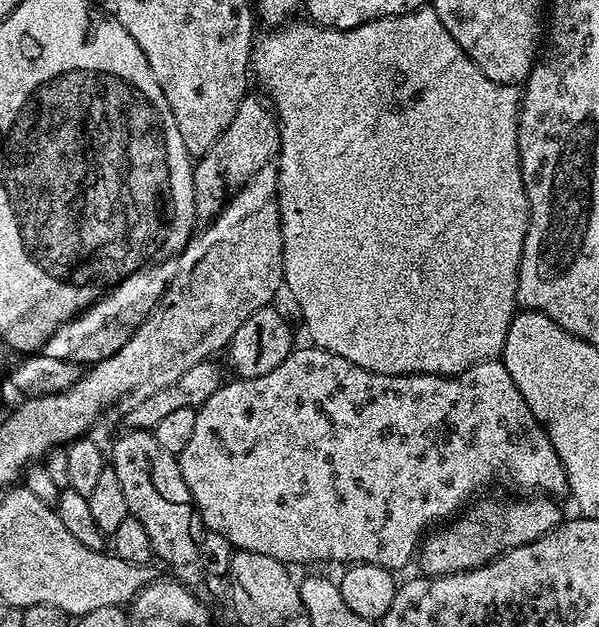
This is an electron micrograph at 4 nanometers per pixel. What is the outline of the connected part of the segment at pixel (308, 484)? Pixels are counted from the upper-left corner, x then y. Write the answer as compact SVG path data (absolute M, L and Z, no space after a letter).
M313 345L305 346L291 351L284 361L280 361L280 365L276 365L276 369L272 369L272 373L264 373L264 377L235 378L234 383L223 382L222 387L216 389L216 393L212 393L202 407L197 408L198 416L192 437L184 453L176 457L184 485L188 485L188 493L192 493L202 518L203 528L228 537L235 549L264 553L264 557L276 557L276 561L287 565L371 563L398 573L401 567L409 565L413 555L415 558L420 540L431 528L449 520L471 496L478 493L473 491L480 490L493 479L510 479L511 485L519 487L522 493L541 493L546 497L567 494L566 470L552 441L542 424L536 421L532 409L528 409L528 401L524 401L520 389L516 389L512 373L508 373L506 366L498 359L472 365L459 375L385 375L360 369L352 365L352 361L344 361L344 357L336 357L336 353L328 353Z

